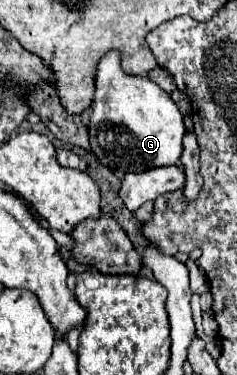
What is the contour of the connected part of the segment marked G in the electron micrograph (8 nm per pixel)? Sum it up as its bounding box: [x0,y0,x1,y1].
[89,50,185,172]

